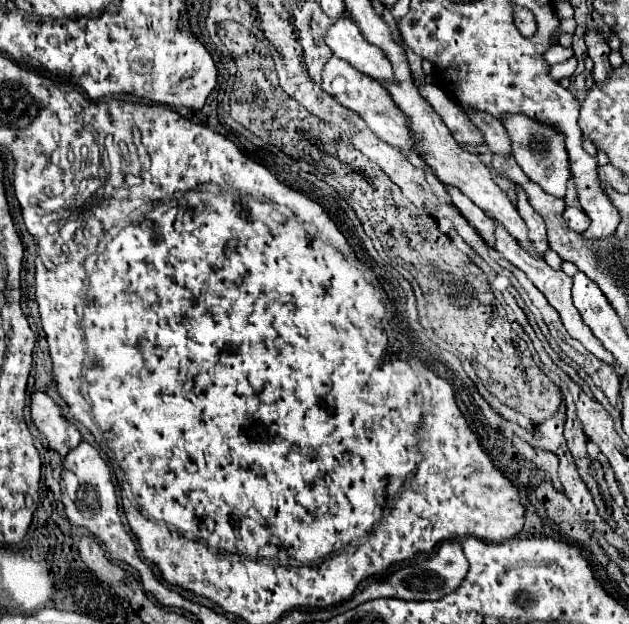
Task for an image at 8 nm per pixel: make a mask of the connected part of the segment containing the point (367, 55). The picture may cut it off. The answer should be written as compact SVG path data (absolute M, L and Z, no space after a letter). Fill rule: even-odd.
M339 19L325 35L333 55L349 61L355 69L375 81L395 81L391 61L379 47L371 45L351 19Z

